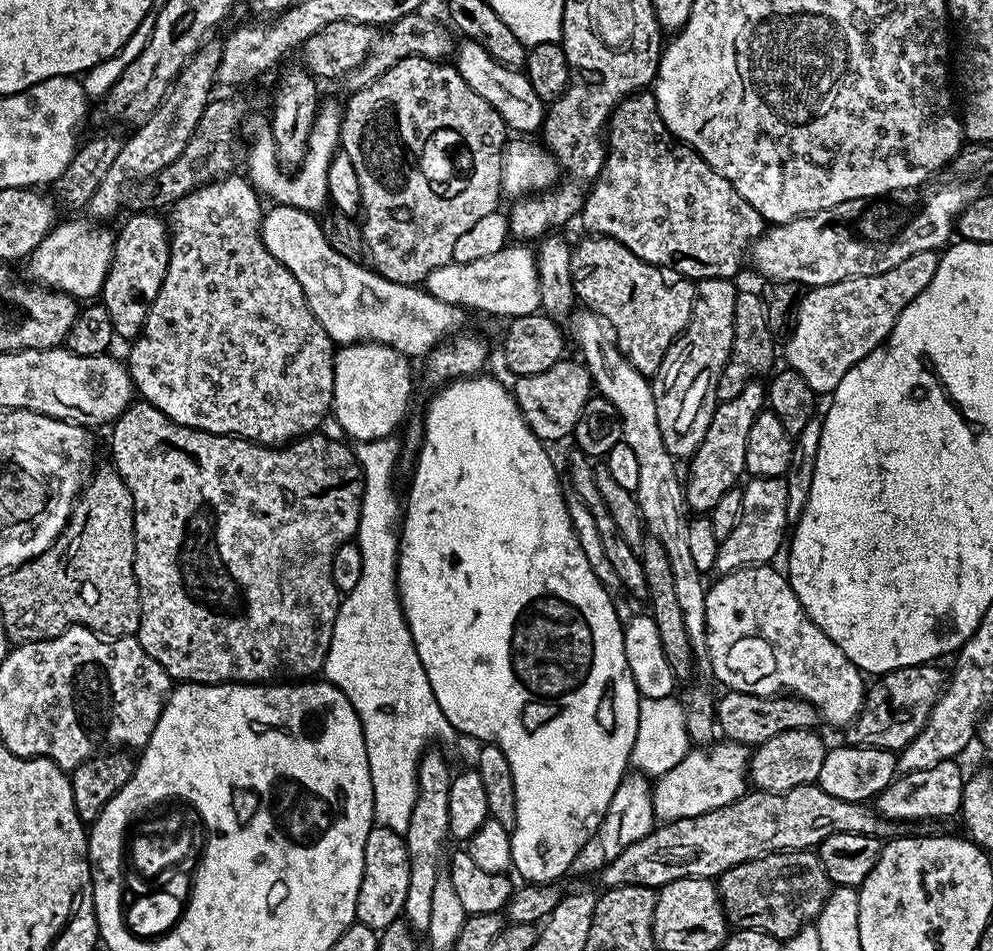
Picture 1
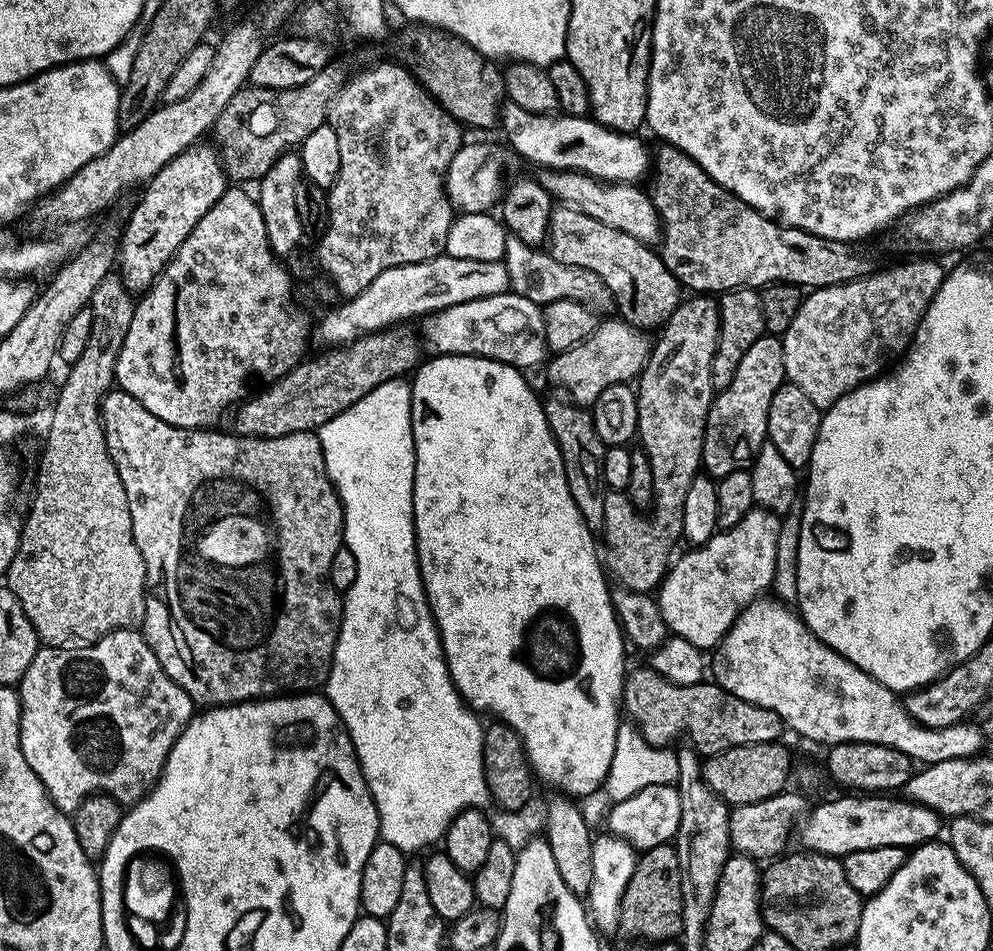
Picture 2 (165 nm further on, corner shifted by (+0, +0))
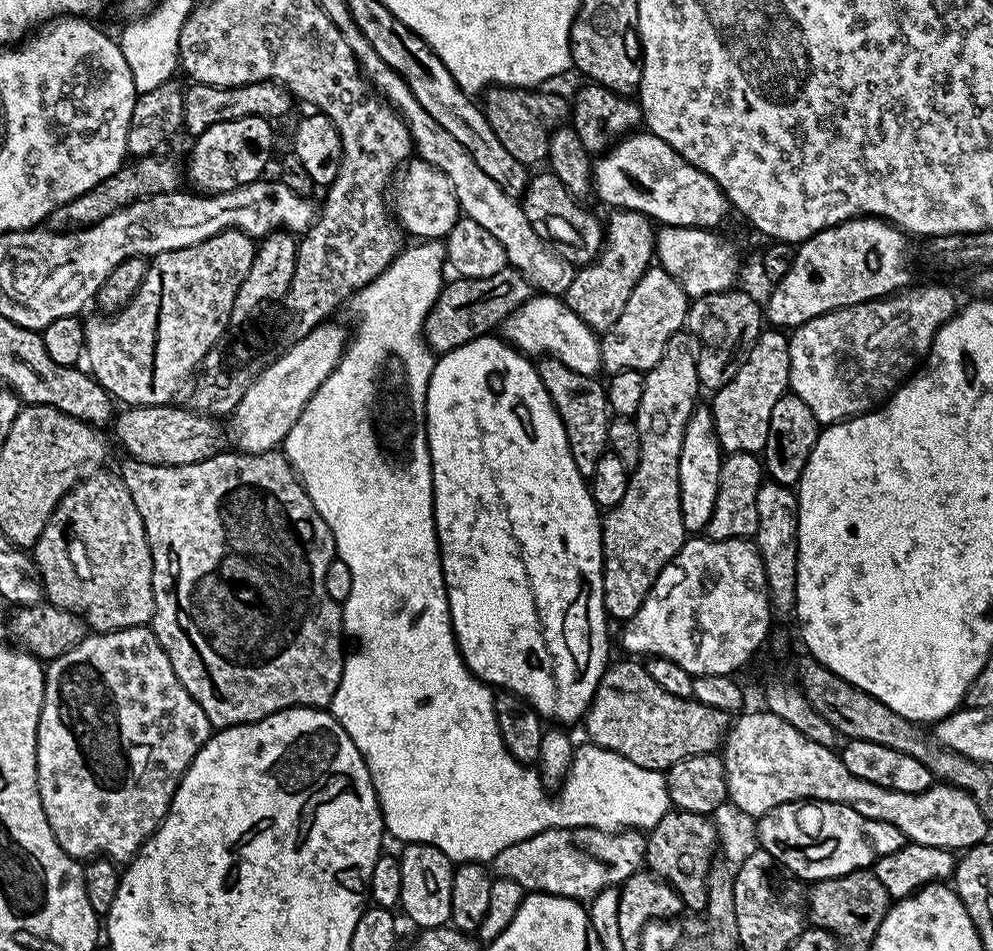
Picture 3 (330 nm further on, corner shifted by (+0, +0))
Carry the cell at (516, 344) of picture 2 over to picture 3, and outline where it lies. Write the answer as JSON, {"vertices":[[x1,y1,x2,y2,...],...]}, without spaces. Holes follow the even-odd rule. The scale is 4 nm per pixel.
{"vertices":[[534,294,514,314,505,318,502,325,503,339,513,348,532,358,552,356,558,362,570,366,570,370,578,370,578,374,596,376,601,371,600,341,601,337,593,332,570,306,566,306,558,296]]}

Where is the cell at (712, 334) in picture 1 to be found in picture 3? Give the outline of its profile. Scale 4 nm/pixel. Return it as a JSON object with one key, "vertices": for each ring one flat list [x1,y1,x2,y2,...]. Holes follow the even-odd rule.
{"vertices":[[681,330,666,342,666,350,657,364,645,375,642,386,642,402,634,417,638,426,638,438,642,438,642,458,636,468,631,469,626,495,618,506,607,509,602,516,604,537,604,610,613,621,626,622,642,606,648,592,654,586,658,574,676,559,680,547,688,538,682,522,680,505,680,483,678,482,678,458,682,454,682,438,690,414,698,407,696,395,702,392,696,355,700,343,687,330]]}

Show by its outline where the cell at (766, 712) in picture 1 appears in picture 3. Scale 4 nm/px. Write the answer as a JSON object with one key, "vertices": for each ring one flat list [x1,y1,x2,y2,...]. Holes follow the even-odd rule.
{"vertices":[[624,658,609,663,596,687,596,693,583,717,582,725,588,731,587,739,611,752,622,754,634,766,642,766,646,770,664,772,670,766,682,762,682,758,701,756,707,752,716,752,724,743,730,727,729,713,716,710,714,706,706,706,691,698,678,698,674,694,666,694,654,678,650,678,647,667,639,659]]}

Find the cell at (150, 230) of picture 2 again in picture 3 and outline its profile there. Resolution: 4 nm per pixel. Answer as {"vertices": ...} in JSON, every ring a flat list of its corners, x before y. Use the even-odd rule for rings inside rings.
{"vertices":[[251,116,218,122,195,137,191,141,192,153,188,156,188,168,192,171,193,182,197,184,195,187,204,194,229,192,261,179,272,156,272,128,269,121]]}

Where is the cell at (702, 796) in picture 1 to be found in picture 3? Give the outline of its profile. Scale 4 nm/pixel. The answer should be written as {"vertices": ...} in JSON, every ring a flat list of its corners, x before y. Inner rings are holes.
{"vertices":[[547,828,514,846,506,846,490,861,490,868,501,880,518,882,528,892,549,892,571,900,591,902,603,888,623,885,635,872,641,871,646,860,646,836,640,830,603,832,597,828]]}

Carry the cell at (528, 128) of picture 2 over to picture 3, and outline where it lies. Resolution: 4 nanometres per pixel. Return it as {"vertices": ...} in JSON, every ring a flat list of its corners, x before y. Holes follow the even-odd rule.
{"vertices":[[637,131,621,139,619,144,612,145,595,161,592,170,592,182,595,195,612,210,629,208,647,216,649,220,660,226,686,226,687,228,719,229,719,224,730,213,728,197,723,190,702,170,698,170,682,154,678,154,669,144,662,142,653,132]]}

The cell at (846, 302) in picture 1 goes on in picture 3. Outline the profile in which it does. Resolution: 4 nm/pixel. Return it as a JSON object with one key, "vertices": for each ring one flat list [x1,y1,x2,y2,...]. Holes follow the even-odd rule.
{"vertices":[[918,284,881,300,810,318,810,322,791,329,790,392,814,410,821,426,861,416,883,405,921,367,938,330,956,315,958,303,955,294,942,284]]}

